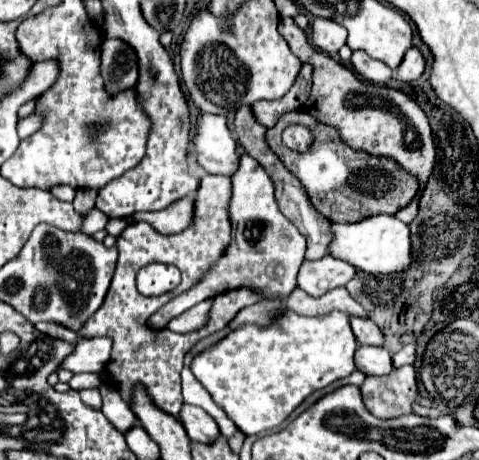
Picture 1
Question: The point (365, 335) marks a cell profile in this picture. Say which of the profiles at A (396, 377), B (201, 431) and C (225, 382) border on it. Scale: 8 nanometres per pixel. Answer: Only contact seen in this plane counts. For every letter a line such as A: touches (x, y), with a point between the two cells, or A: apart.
A: apart
B: apart
C: touches (352, 331)

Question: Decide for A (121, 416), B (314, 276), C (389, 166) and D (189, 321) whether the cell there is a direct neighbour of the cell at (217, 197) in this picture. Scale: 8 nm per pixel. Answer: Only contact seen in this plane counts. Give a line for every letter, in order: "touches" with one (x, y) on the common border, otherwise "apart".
A: touches (118, 391)
B: apart
C: apart
D: touches (195, 329)

